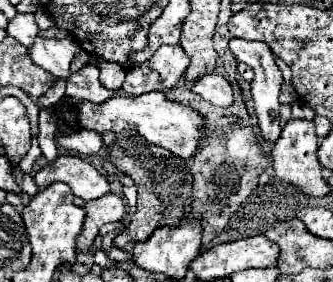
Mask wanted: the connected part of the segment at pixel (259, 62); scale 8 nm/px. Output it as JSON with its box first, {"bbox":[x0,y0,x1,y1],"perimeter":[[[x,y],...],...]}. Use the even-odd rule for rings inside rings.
{"bbox":[228,38,282,144],"perimeter":[[[232,38],[228,42],[228,46],[230,46],[230,50],[232,50],[232,54],[236,56],[238,62],[244,62],[244,64],[254,68],[254,80],[250,82],[250,86],[252,86],[258,124],[260,124],[260,130],[262,130],[262,138],[268,144],[274,144],[274,140],[282,132],[282,126],[280,126],[280,102],[278,102],[280,88],[282,88],[282,72],[274,62],[274,54],[264,42],[248,42],[248,40],[242,40],[242,38]]]}

